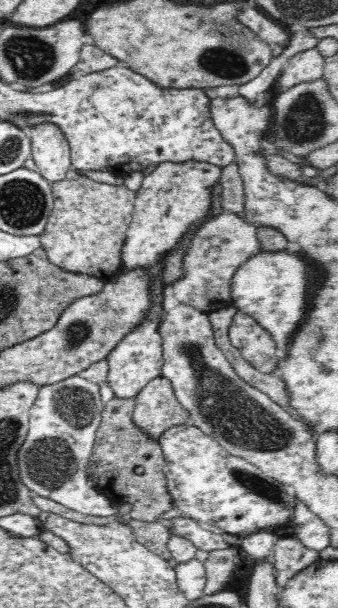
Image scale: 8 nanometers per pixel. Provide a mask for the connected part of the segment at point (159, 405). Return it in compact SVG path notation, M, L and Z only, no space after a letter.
M162 376L150 380L136 394L132 419L146 435L156 440L167 428L189 423L186 409L175 398L170 381Z

